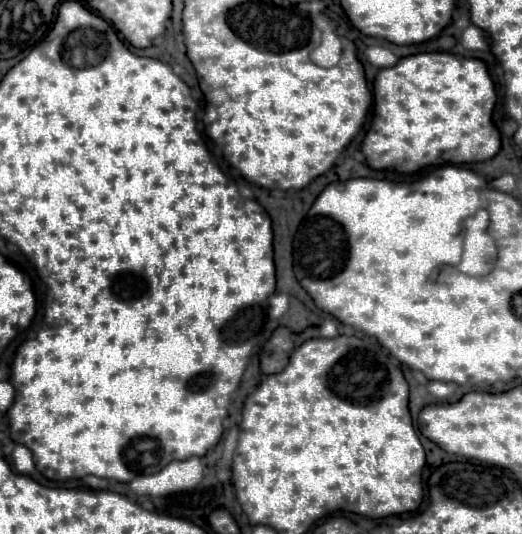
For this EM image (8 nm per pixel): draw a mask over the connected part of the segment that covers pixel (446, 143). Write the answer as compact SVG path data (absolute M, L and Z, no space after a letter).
M423 52L423 54L415 54L415 56L405 56L395 66L383 68L375 76L375 82L373 82L373 112L375 112L375 122L377 124L371 124L371 128L365 134L365 140L361 144L361 152L365 156L365 162L371 168L375 168L375 170L393 170L397 174L417 174L423 168L431 168L431 166L471 164L471 162L481 162L481 160L493 158L499 152L499 146L501 146L499 132L497 132L497 128L491 122L491 112L493 112L495 100L497 100L497 96L495 96L493 80L489 78L489 72L487 72L487 68L485 68L485 64L481 60L475 60L475 58L455 58L449 52Z

